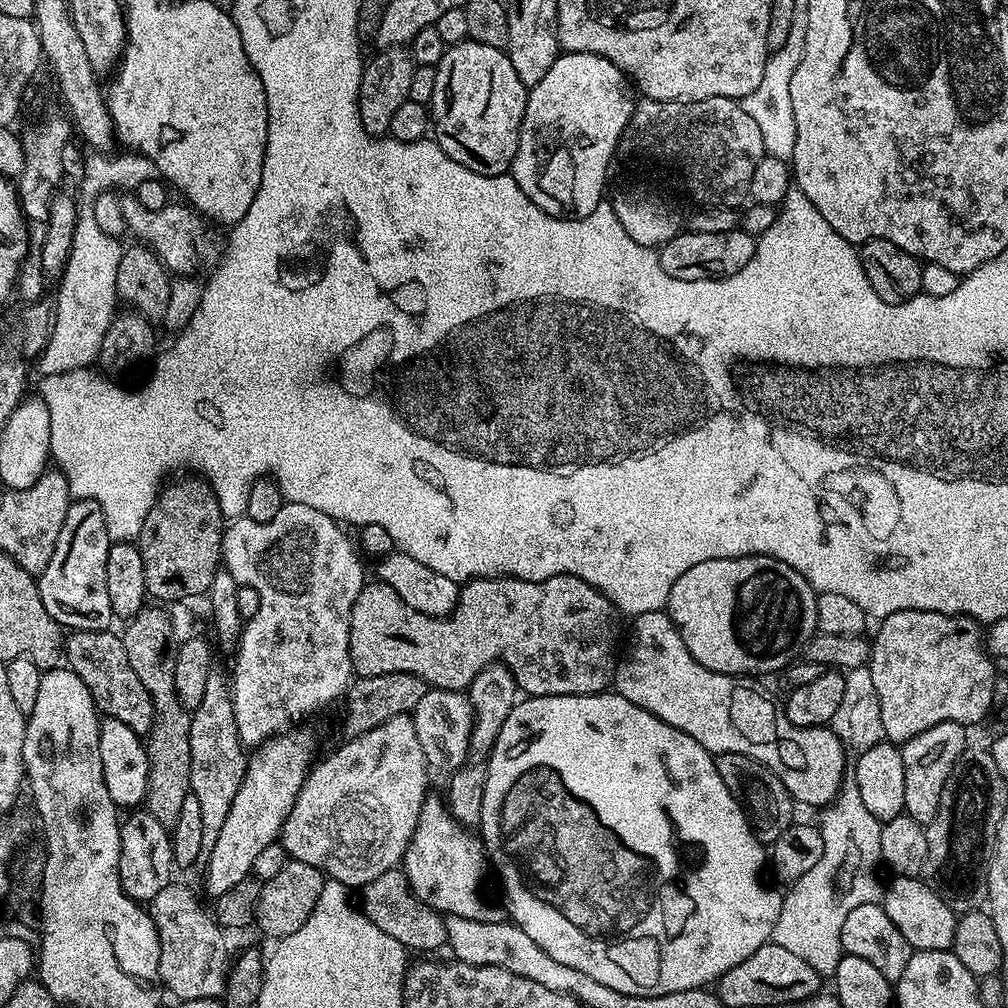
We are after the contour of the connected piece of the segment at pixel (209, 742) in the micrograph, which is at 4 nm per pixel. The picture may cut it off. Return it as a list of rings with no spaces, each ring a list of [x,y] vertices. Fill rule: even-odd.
[[[214,670],[206,678],[202,702],[198,702],[191,713],[190,794],[198,798],[198,807],[202,814],[202,850],[198,854],[198,861],[207,862],[210,852],[218,842],[218,830],[222,830],[226,814],[230,814],[234,794],[238,794],[238,786],[242,786],[242,778],[248,769],[248,756],[245,745],[240,742],[238,726],[234,722],[232,689],[220,670]]]

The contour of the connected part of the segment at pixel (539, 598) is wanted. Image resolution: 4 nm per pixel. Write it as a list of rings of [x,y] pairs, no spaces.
[[[558,574],[554,578],[545,580],[520,580],[517,576],[483,576],[477,580],[467,581],[461,587],[460,597],[454,606],[450,616],[427,616],[414,606],[406,606],[390,586],[379,582],[365,583],[364,589],[358,594],[358,598],[352,603],[350,614],[350,658],[352,659],[352,670],[357,677],[377,676],[378,674],[414,674],[427,682],[429,688],[441,688],[451,692],[464,692],[474,682],[474,678],[486,666],[497,662],[506,665],[516,679],[517,689],[528,696],[595,696],[598,692],[609,691],[613,687],[616,678],[616,666],[618,663],[618,652],[616,656],[616,643],[620,640],[621,613],[607,600],[601,592],[590,582],[582,582],[582,578],[570,574]]]

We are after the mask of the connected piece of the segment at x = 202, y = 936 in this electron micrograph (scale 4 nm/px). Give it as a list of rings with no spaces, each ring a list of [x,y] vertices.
[[[179,882],[163,887],[150,902],[149,916],[155,923],[159,938],[159,976],[161,985],[176,996],[175,999],[193,1000],[194,998],[221,997],[224,993],[230,955],[223,935],[223,929],[217,921],[200,908],[193,890]]]

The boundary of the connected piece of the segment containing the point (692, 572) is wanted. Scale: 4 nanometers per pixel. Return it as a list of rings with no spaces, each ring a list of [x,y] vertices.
[[[735,556],[698,562],[682,578],[673,582],[666,609],[676,624],[686,650],[702,666],[727,676],[760,678],[763,672],[779,673],[807,649],[808,641],[817,635],[817,591],[794,570],[773,556]]]

